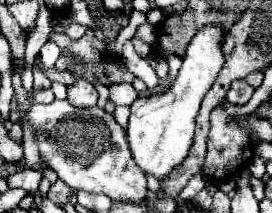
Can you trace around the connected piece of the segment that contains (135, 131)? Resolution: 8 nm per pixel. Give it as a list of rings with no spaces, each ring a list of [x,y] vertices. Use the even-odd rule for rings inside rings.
[[[209,23],[201,27],[187,47],[183,65],[171,89],[161,95],[141,97],[131,105],[127,139],[129,139],[133,159],[143,173],[153,175],[155,179],[163,179],[189,153],[189,145],[193,143],[193,131],[195,131],[195,115],[199,111],[199,105],[205,93],[211,89],[217,73],[225,63],[225,57],[221,51],[223,39],[225,39],[223,25]]]

